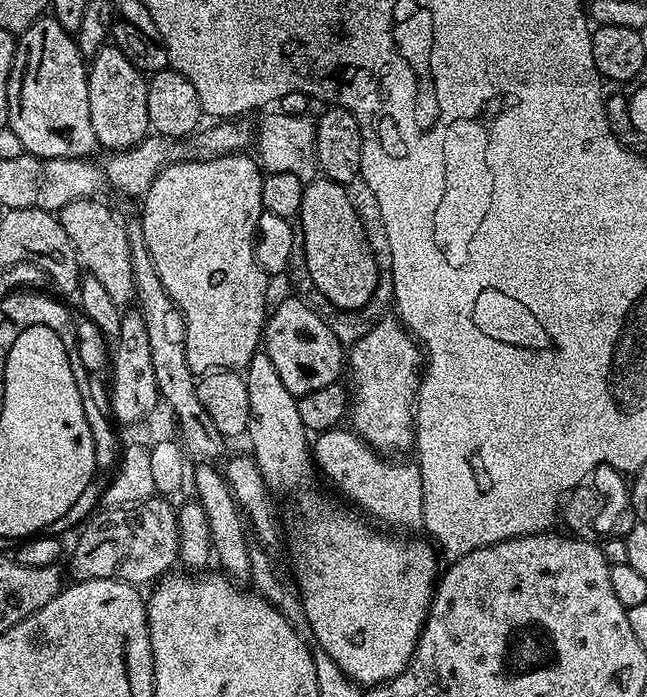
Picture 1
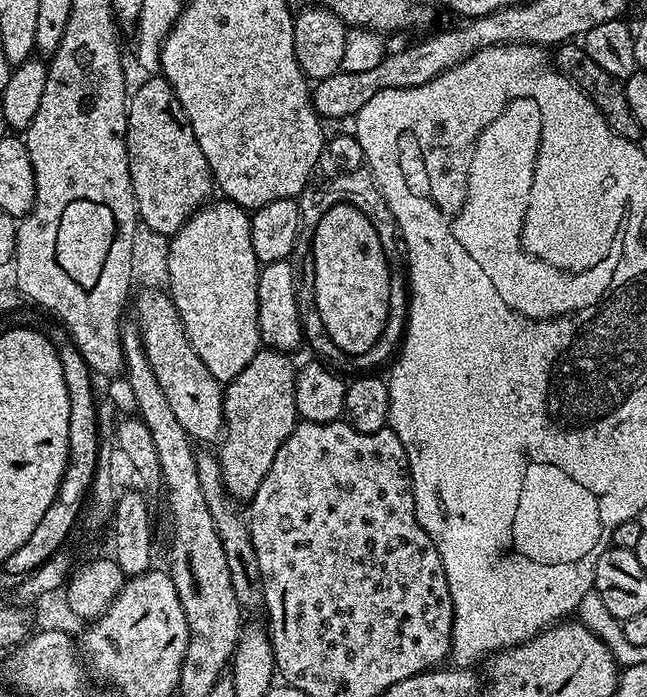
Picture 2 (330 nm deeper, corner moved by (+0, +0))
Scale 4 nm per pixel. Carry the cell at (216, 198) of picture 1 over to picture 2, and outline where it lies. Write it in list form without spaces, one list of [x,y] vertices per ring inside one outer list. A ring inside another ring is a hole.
[[[227,198],[212,203],[199,208],[168,240],[166,291],[182,318],[198,358],[206,362],[206,370],[210,370],[216,380],[227,382],[242,374],[242,370],[250,366],[250,358],[262,347],[258,326],[258,278],[262,265],[254,254],[254,242],[250,242],[252,221],[249,213]]]

